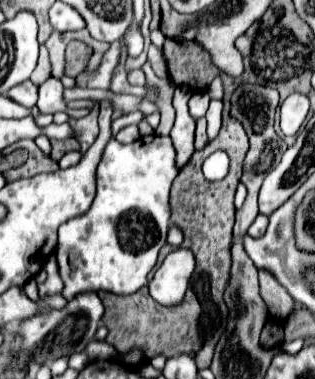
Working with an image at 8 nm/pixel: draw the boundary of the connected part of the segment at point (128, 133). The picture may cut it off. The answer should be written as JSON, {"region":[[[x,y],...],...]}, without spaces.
{"region":[[[125,126],[115,134],[115,140],[119,140],[121,144],[129,144],[129,142],[135,142],[139,136],[141,134],[139,134],[137,126]]]}

